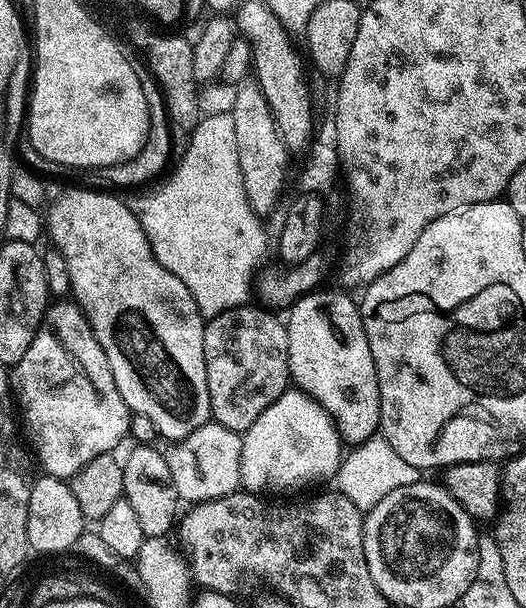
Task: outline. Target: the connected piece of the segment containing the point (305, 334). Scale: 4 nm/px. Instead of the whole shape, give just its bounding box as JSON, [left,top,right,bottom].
[285,291,381,446]

